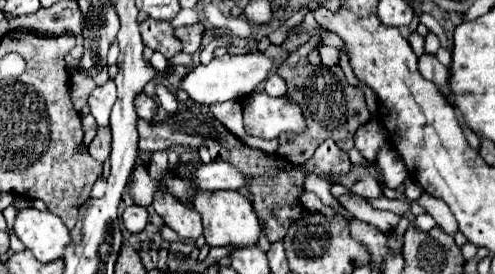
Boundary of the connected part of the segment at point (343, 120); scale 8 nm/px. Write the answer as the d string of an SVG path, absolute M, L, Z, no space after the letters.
M312 33L309 42L299 46L295 52L291 52L285 58L285 62L281 62L281 66L275 70L281 78L285 78L289 98L301 104L301 110L307 122L307 132L279 136L279 142L281 142L279 154L289 158L293 164L305 164L327 138L333 138L337 148L349 152L355 146L353 136L357 128L369 120L369 110L365 106L363 90L347 82L341 66L311 66L307 62L307 54L320 46L319 33Z

